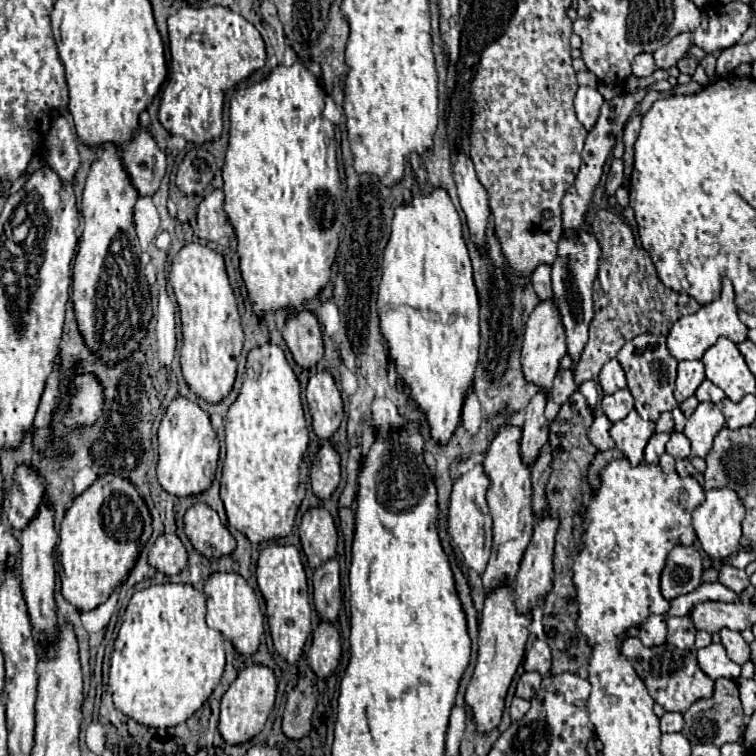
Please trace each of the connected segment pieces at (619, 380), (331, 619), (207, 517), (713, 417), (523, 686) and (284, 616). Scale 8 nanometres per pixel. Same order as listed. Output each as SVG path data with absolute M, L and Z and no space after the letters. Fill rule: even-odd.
M612 359L608 361L602 371L600 371L600 377L598 377L598 383L602 387L604 393L614 393L618 389L624 389L626 387L626 377L624 377L624 369L620 367L618 359Z
M332 559L320 565L314 571L312 585L314 585L314 607L316 607L318 617L328 623L336 623L340 607L342 607L338 561Z
M196 503L186 511L184 531L194 549L208 559L220 559L236 549L236 541L222 525L218 513L204 503Z
M700 403L688 417L684 435L692 443L692 457L706 457L712 447L712 439L724 427L724 415L714 403Z
M524 673L516 685L516 697L532 699L532 695L536 695L536 691L540 689L540 681L540 673Z
M270 545L258 557L258 587L266 601L266 617L272 633L274 649L288 663L296 663L302 655L304 643L310 633L310 603L308 603L308 583L300 561L300 551L296 545Z

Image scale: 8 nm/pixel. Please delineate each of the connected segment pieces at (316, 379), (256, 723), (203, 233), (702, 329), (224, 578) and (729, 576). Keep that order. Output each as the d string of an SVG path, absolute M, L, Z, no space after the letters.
M318 371L306 387L306 401L312 415L312 429L320 439L330 439L342 421L342 399L328 371Z
M250 665L244 671L240 671L236 681L228 687L228 691L222 697L220 723L218 723L218 731L222 739L228 745L244 745L254 735L258 735L274 707L274 695L276 695L276 677L268 667Z
M216 189L208 197L204 197L204 201L200 203L200 209L198 209L198 225L196 225L198 239L218 241L222 237L234 235L234 229L226 217L222 205L224 205L222 189Z
M728 279L722 281L724 287L722 287L722 297L714 303L708 303L704 307L700 307L696 313L692 315L686 315L686 317L680 317L668 331L666 335L666 347L670 351L670 355L676 359L676 361L684 361L684 359L702 359L704 351L708 347L712 347L716 343L718 337L728 337L732 339L734 343L740 343L746 339L746 325L738 319L738 309L734 305L734 289L732 289L732 283Z
M214 573L204 585L204 595L208 601L208 625L232 641L234 649L240 655L254 655L264 633L264 615L260 611L254 589L246 583L246 579L236 573Z
M722 565L718 581L720 581L724 587L732 589L734 593L740 593L740 591L744 591L744 587L750 585L746 571L736 569L736 567L732 567L732 565Z

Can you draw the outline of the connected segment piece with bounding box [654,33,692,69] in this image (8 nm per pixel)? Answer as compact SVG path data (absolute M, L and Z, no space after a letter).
M680 33L668 45L660 47L654 53L656 67L658 69L670 69L670 67L674 67L686 55L686 51L690 49L690 45L692 45L692 35L690 33Z

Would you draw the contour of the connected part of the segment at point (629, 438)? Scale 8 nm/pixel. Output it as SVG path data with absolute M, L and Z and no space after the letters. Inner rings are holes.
M630 411L622 421L612 425L612 439L616 449L620 449L632 465L640 465L644 461L644 447L654 433L654 423L642 419L636 411Z

